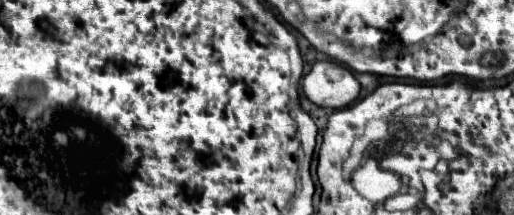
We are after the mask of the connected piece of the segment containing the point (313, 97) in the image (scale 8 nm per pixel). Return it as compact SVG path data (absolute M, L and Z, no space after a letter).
M318 61L304 77L302 93L318 107L344 109L358 97L360 83L344 65L334 61Z

